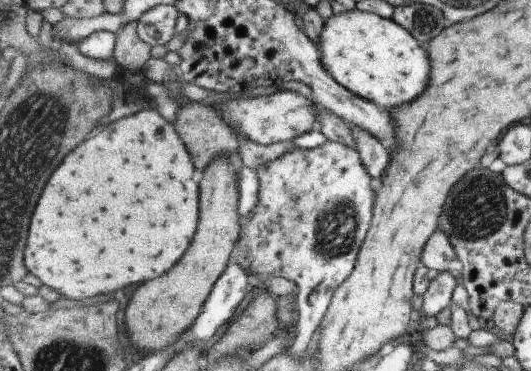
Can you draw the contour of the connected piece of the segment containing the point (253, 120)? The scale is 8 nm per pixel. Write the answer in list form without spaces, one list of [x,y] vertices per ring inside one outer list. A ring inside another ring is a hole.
[[[285,91],[251,97],[242,95],[236,99],[207,105],[207,107],[214,107],[222,115],[222,119],[234,129],[238,139],[246,137],[254,143],[272,147],[275,143],[292,141],[296,137],[302,137],[304,132],[308,133],[308,131],[315,129],[319,117],[316,117],[316,107],[314,105],[316,105],[316,102],[312,97]]]

